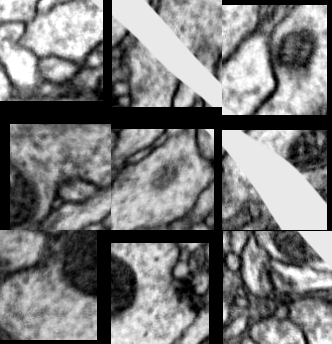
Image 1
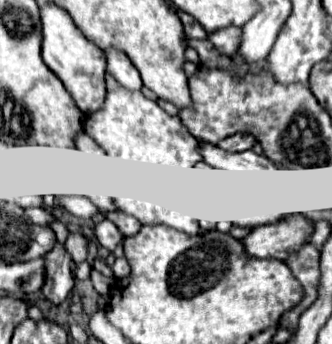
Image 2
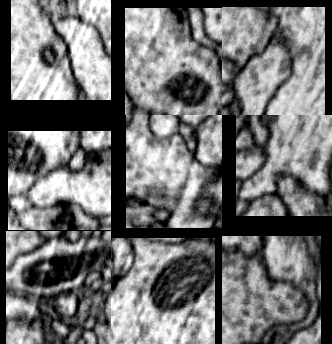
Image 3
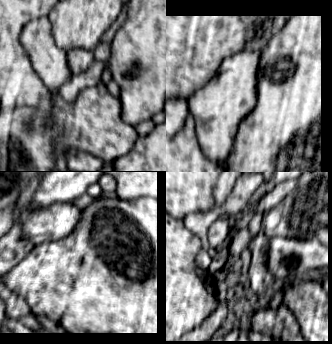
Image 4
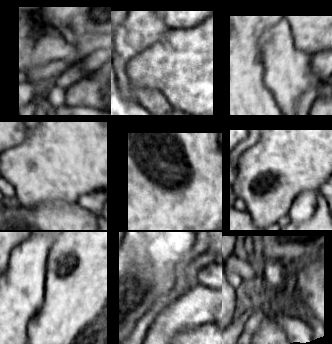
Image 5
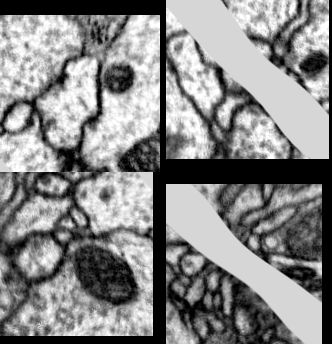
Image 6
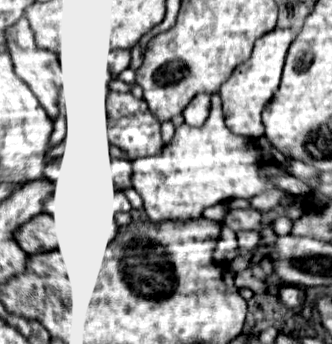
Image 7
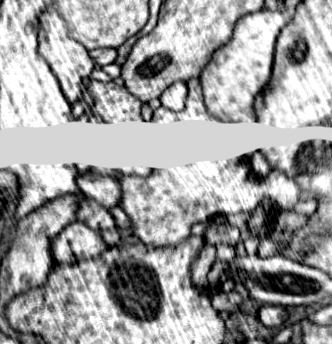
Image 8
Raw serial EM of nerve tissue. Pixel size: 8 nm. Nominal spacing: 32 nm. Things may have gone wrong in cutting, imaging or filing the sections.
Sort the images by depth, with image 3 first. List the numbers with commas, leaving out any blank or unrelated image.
3, 8, 7, 5, 6, 4, 2, 1

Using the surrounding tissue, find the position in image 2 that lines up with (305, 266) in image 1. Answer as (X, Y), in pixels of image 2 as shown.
(2, 264)

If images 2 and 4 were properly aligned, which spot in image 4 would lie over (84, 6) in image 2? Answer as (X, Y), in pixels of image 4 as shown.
(205, 53)

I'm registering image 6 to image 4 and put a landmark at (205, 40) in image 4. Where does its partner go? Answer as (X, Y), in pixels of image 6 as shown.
(50, 45)

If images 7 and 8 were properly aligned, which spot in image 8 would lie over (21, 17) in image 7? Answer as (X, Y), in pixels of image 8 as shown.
(50, 1)

